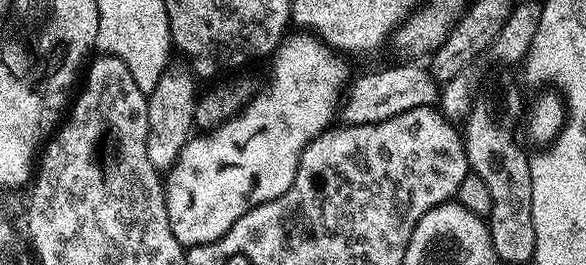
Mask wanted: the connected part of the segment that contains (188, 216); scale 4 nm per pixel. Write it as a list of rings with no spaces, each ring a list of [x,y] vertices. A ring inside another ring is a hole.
[[[304,30],[297,32],[297,36],[289,35],[271,57],[272,77],[268,85],[265,88],[263,85],[231,120],[200,134],[204,136],[196,134],[188,139],[175,164],[167,169],[163,181],[166,210],[170,230],[181,244],[209,244],[212,239],[222,238],[222,234],[226,234],[226,230],[234,226],[249,208],[282,194],[290,182],[294,182],[302,149],[308,141],[325,131],[326,126],[335,121],[332,120],[335,116],[337,119],[337,109],[341,107],[350,80],[348,64],[343,60],[345,57],[333,51],[320,36]]]

